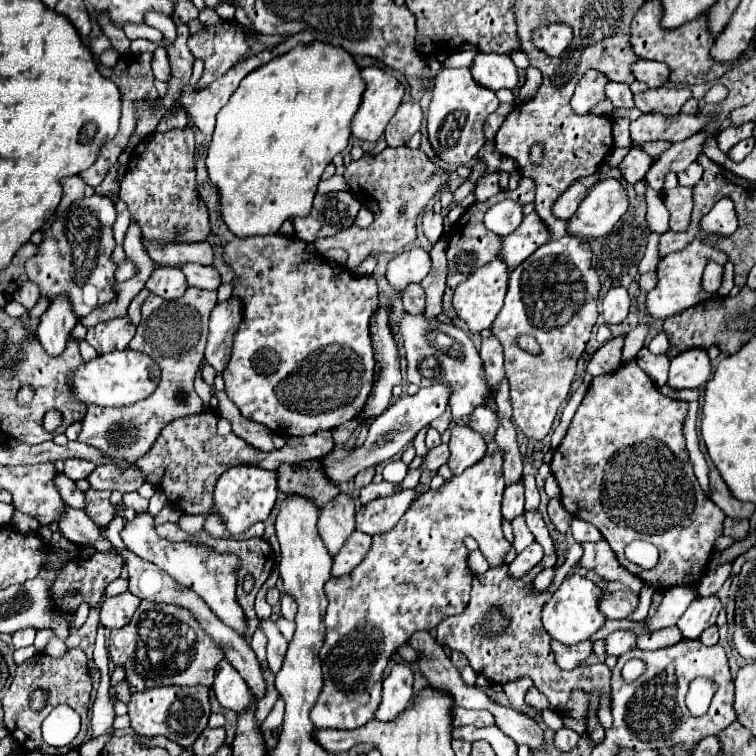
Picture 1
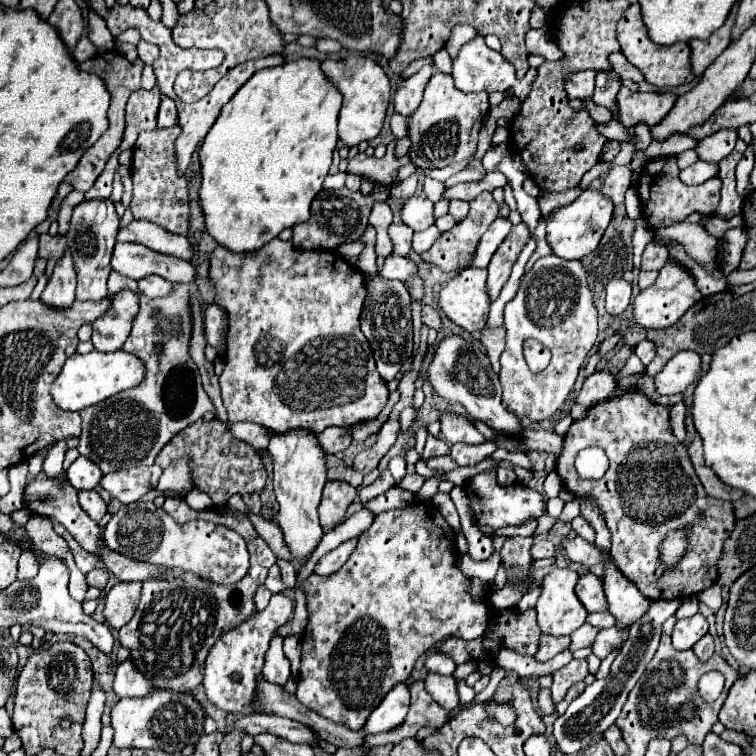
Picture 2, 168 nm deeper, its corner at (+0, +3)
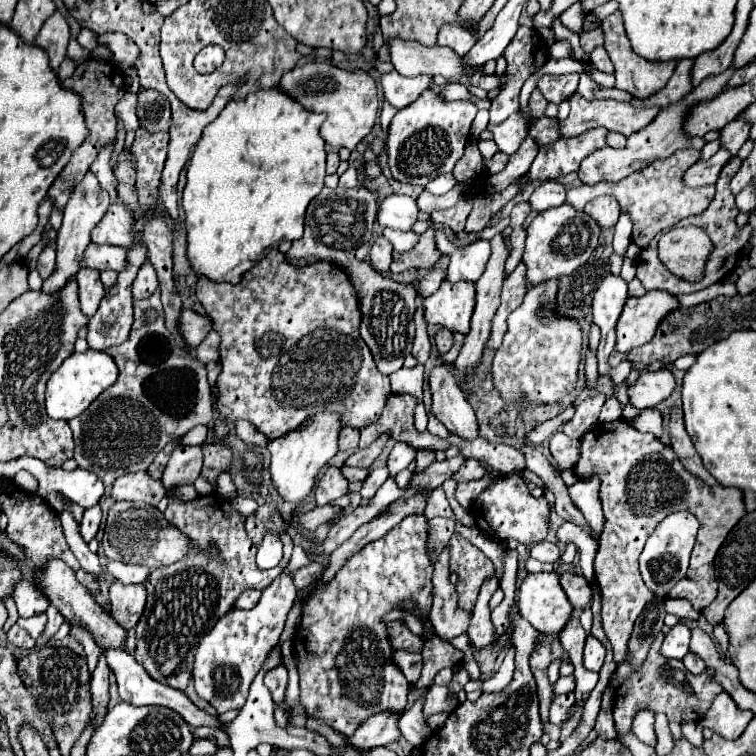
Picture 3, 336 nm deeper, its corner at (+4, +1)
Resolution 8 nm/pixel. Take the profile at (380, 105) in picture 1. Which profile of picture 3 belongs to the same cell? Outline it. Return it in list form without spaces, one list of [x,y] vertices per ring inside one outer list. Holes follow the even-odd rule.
[[[309,62],[285,72],[279,86],[289,96],[295,96],[295,100],[301,102],[305,108],[313,112],[327,112],[327,120],[321,126],[321,136],[327,144],[335,148],[345,146],[349,150],[355,150],[355,146],[365,140],[375,126],[379,110],[377,84],[367,70],[349,72],[329,62]]]

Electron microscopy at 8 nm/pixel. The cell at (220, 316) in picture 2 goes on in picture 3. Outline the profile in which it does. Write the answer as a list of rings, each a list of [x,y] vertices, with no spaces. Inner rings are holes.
[[[183,310],[181,320],[179,320],[179,330],[185,338],[185,342],[195,350],[203,338],[213,330],[213,322],[207,314],[197,314],[193,310]]]

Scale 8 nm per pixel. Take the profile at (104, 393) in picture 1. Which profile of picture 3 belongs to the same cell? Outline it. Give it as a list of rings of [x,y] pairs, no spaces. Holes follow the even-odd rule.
[[[87,350],[87,352],[75,352],[71,354],[49,378],[47,392],[45,392],[45,406],[47,414],[55,420],[71,420],[79,416],[103,390],[113,386],[119,378],[119,368],[113,362],[113,358],[105,352]]]

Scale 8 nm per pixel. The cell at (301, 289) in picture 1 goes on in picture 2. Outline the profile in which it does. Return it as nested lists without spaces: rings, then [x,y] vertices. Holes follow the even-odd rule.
[[[279,238],[271,240],[263,248],[249,252],[249,254],[231,254],[229,250],[217,246],[209,258],[209,278],[215,284],[215,304],[227,310],[229,316],[229,330],[227,330],[227,348],[225,348],[225,370],[219,376],[221,392],[223,392],[223,404],[227,408],[227,422],[255,422],[265,426],[269,432],[281,434],[291,428],[307,428],[315,434],[325,430],[327,426],[355,426],[359,422],[369,422],[375,418],[383,408],[385,402],[389,400],[389,388],[385,382],[381,382],[381,376],[377,374],[373,354],[369,348],[367,338],[359,330],[359,316],[363,310],[363,300],[365,300],[365,280],[359,270],[353,270],[347,260],[343,260],[335,252],[323,252],[323,250],[307,250],[307,252],[297,252],[293,250],[291,242],[283,242]]]

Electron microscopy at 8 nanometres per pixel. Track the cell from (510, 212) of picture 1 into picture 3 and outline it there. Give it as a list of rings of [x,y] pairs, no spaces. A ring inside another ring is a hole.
[[[437,232],[437,246],[441,252],[451,254],[451,264],[447,270],[447,280],[459,282],[459,280],[471,280],[477,282],[485,270],[485,264],[491,256],[491,244],[489,240],[475,240],[471,246],[457,248],[457,242],[447,242],[447,238]]]

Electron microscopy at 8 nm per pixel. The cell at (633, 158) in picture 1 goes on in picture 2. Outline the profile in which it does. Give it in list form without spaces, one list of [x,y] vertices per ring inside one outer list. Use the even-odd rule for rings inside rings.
[[[613,166],[601,186],[601,194],[605,194],[615,206],[619,206],[629,186],[631,186],[631,166]]]

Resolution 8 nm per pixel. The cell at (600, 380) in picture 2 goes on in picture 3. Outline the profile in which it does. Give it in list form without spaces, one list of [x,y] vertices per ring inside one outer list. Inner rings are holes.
[[[575,404],[567,406],[567,408],[563,410],[563,414],[559,414],[557,418],[547,420],[547,422],[539,424],[535,430],[531,430],[531,432],[527,434],[527,440],[529,440],[529,442],[533,442],[533,444],[539,444],[539,442],[547,440],[547,438],[549,438],[553,432],[557,432],[557,428],[559,428],[563,422],[571,420],[571,418],[573,418],[573,414],[575,414]]]

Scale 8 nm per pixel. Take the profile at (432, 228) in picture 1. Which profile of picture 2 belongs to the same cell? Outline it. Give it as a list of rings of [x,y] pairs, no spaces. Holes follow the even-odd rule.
[[[411,196],[401,204],[401,220],[409,228],[417,230],[427,230],[431,224],[435,224],[433,218],[433,202],[429,198],[419,198]]]

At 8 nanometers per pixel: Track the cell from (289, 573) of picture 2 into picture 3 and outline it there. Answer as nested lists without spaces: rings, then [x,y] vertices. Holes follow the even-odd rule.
[[[265,534],[263,544],[259,546],[257,552],[257,562],[261,568],[275,568],[279,566],[283,560],[283,544],[277,536],[273,534]]]

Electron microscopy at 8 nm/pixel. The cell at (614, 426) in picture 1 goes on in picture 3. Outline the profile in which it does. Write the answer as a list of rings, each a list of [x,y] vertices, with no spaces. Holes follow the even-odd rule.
[[[623,418],[595,424],[583,434],[579,460],[573,472],[579,480],[589,480],[595,474],[601,478],[599,498],[605,512],[605,530],[601,534],[595,558],[595,578],[603,596],[603,628],[611,640],[615,664],[619,664],[625,660],[625,644],[629,640],[629,632],[633,630],[635,618],[647,602],[655,600],[655,594],[645,586],[639,574],[639,554],[657,522],[679,510],[687,510],[697,516],[701,526],[687,570],[687,580],[679,580],[669,590],[667,598],[685,598],[695,610],[703,610],[717,596],[713,560],[731,528],[745,516],[743,492],[723,486],[713,490],[707,484],[701,484],[701,480],[695,480],[695,476],[685,472],[671,446],[665,446],[649,432],[635,430],[633,424]]]

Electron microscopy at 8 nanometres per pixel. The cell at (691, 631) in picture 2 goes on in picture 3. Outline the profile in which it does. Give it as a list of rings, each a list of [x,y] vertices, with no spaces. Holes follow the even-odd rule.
[[[679,622],[665,636],[661,654],[665,654],[667,658],[681,660],[689,652],[689,640],[691,640],[691,628],[685,622]]]

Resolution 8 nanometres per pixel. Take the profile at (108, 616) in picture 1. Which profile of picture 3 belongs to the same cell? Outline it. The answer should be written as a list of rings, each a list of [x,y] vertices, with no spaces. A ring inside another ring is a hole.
[[[111,584],[109,590],[111,598],[111,616],[117,620],[121,628],[131,628],[141,618],[145,608],[145,586],[143,584]]]

